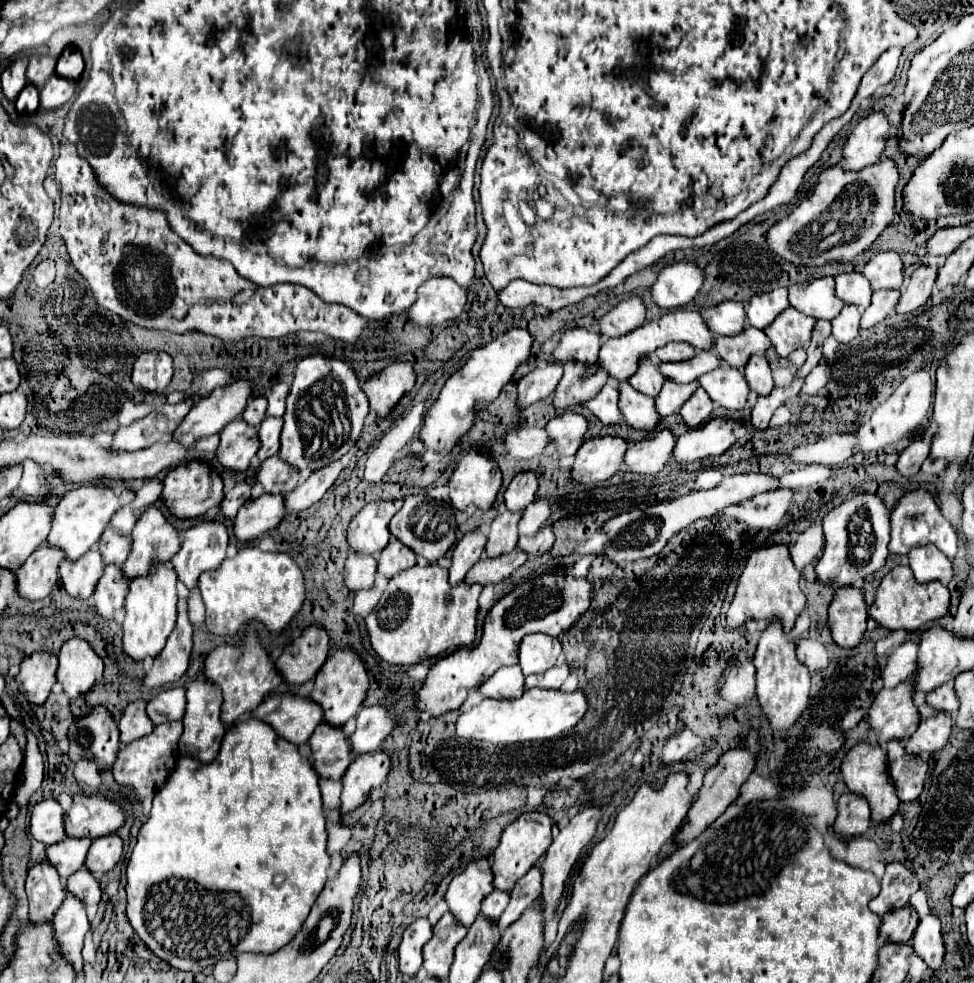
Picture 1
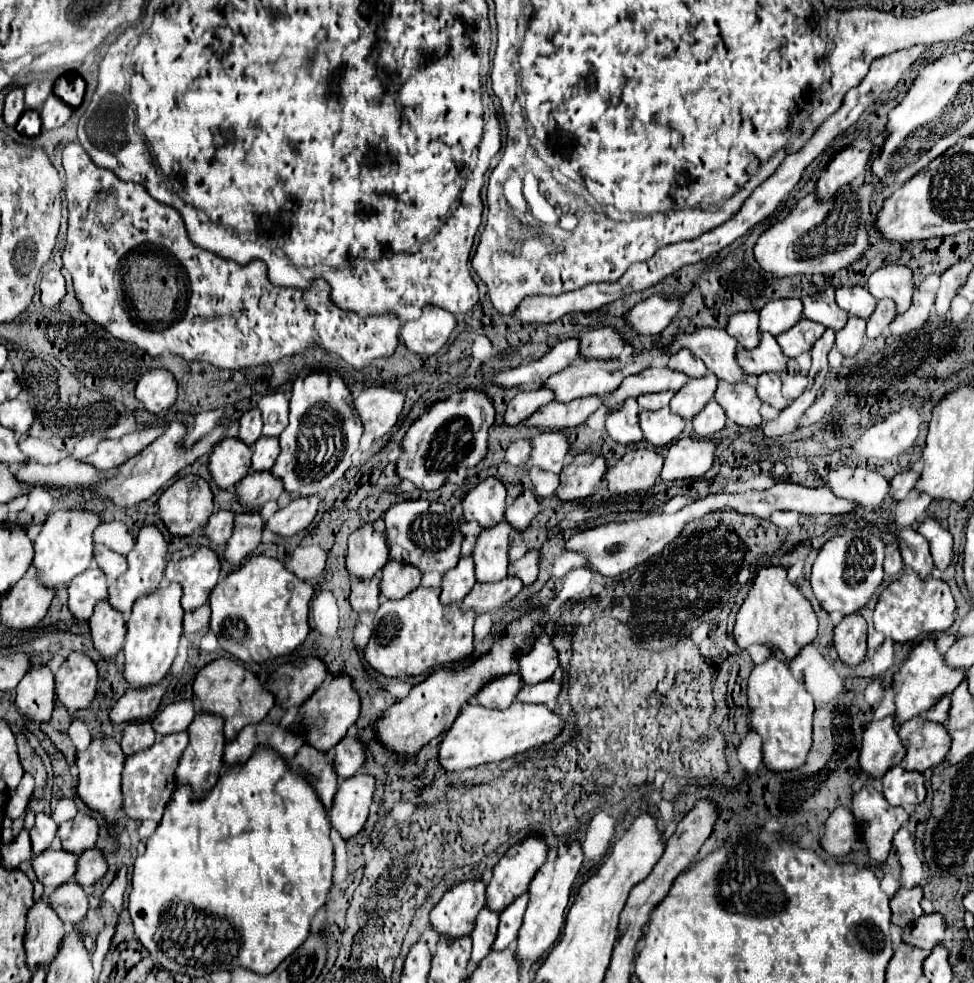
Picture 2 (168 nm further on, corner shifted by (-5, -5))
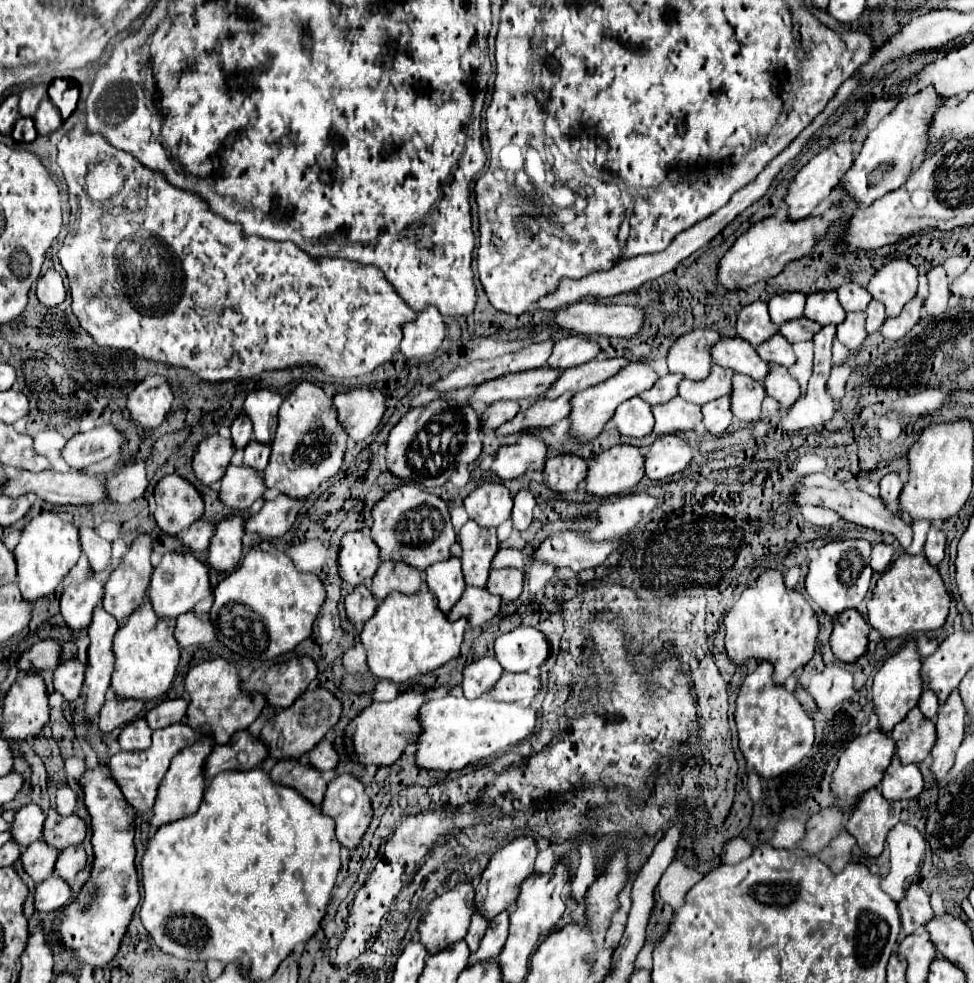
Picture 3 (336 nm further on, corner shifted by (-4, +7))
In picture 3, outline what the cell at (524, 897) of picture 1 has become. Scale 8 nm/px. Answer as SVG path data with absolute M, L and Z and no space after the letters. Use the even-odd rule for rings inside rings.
M503 911L489 923L489 929L481 941L481 947L477 949L475 955L469 957L469 965L497 957L503 949L505 939L507 939L507 931L509 931L509 911Z

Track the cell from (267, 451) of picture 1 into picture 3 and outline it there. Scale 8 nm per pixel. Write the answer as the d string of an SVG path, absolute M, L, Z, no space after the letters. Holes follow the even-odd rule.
M253 439L245 447L243 463L247 467L253 467L257 471L263 471L267 467L267 463L269 463L269 455L271 455L271 443L255 443L255 439Z

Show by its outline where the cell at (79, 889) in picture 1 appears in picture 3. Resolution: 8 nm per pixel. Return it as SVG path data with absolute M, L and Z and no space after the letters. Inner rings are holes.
M59 875L41 881L35 891L35 907L39 911L63 909L71 899L73 899L73 891L63 879L59 879Z

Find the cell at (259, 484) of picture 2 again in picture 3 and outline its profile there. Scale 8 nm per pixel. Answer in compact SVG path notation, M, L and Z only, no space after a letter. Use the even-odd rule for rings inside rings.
M229 465L227 473L221 479L219 487L219 497L221 501L235 509L235 511L245 511L249 509L263 493L267 491L265 479L259 471L247 465Z

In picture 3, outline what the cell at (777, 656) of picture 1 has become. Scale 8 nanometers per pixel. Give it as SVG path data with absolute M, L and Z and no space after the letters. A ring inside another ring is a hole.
M761 661L757 669L745 677L737 697L735 723L739 729L739 747L747 767L755 769L765 779L785 773L789 767L797 765L813 747L813 719L805 713L795 693L773 681L773 665L767 661Z

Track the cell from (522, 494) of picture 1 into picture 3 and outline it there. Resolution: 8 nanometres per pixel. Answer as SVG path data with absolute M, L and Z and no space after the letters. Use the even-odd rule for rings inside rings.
M521 489L517 495L515 495L515 505L513 505L513 511L511 511L511 521L513 521L513 527L519 529L519 531L525 531L529 525L531 525L531 519L533 519L533 507L535 507L535 497L529 489Z

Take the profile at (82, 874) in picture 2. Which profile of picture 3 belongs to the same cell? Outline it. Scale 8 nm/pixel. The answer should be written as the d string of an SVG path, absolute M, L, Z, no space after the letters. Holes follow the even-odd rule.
M75 845L75 847L67 847L67 851L61 851L55 863L55 871L65 881L71 881L81 869L85 869L85 865L87 865L87 853L83 845Z

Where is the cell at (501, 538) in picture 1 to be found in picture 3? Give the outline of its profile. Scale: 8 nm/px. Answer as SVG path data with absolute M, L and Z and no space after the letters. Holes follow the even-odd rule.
M467 521L461 531L461 563L467 585L485 587L489 579L491 561L497 553L497 529L483 529L475 521Z

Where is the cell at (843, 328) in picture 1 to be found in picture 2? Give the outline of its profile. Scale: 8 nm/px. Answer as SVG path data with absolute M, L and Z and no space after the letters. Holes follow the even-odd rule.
M850 317L846 327L836 333L836 349L846 357L854 357L864 343L864 329L866 329L864 319Z

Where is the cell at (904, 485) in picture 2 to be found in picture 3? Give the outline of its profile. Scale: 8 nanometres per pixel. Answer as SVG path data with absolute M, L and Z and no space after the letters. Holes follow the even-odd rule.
M887 473L879 485L881 485L881 499L885 503L899 499L899 493L903 489L903 481L901 481L899 473Z

